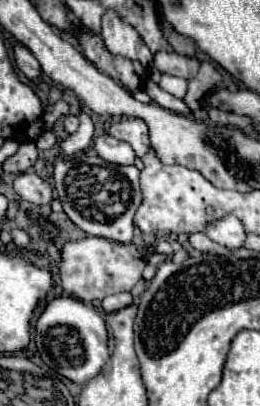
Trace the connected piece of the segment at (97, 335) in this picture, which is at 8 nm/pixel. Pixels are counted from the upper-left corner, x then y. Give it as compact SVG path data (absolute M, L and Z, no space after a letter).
M61 296L47 304L35 326L35 344L43 362L75 384L93 380L109 360L109 334L105 320L95 308L73 298Z

